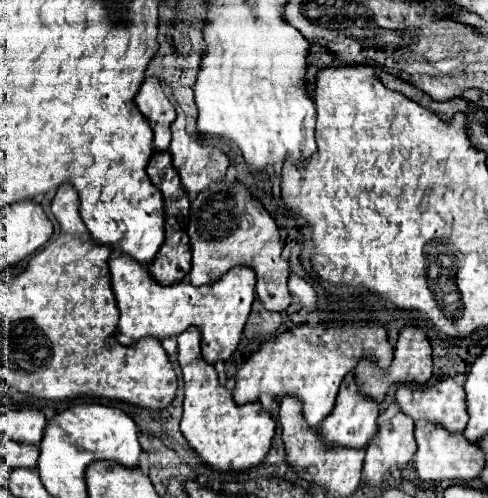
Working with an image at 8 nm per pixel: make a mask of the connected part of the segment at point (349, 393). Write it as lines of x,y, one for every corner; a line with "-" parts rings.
350,372
350,374
346,374
346,380
342,382
334,410
320,424
320,434
330,446
366,448
378,430
378,424
376,424
378,414
380,414
378,402
362,394
362,390
356,386
356,372

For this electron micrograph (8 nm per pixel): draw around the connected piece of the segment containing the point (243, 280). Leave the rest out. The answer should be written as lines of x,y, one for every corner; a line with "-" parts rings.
126,254
110,258
110,272
112,290
120,310
120,324
116,330
120,344
130,346
144,336
156,336
162,340
184,332
188,326
198,326
202,332
202,356
206,362
216,364
218,360
228,360
236,350
256,294
256,274
252,268
234,266
216,282
200,288
194,288
188,282
164,286
150,276
146,266
134,262

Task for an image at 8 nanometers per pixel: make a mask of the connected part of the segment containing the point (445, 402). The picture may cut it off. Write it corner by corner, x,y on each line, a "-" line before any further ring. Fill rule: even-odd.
444,378
432,388
400,386
396,402
412,420
434,420
460,434
468,424
466,392
454,378

